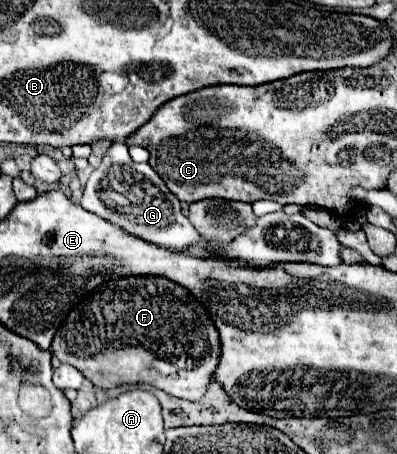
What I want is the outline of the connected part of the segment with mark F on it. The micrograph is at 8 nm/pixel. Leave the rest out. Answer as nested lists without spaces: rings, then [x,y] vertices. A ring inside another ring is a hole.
[[[127,276],[105,282],[93,290],[91,296],[83,298],[83,302],[79,302],[69,312],[57,330],[51,350],[61,362],[75,366],[97,388],[109,390],[121,384],[151,384],[171,396],[197,400],[201,394],[205,394],[215,372],[219,358],[219,338],[205,308],[195,302],[185,288],[165,282],[163,278]]]

